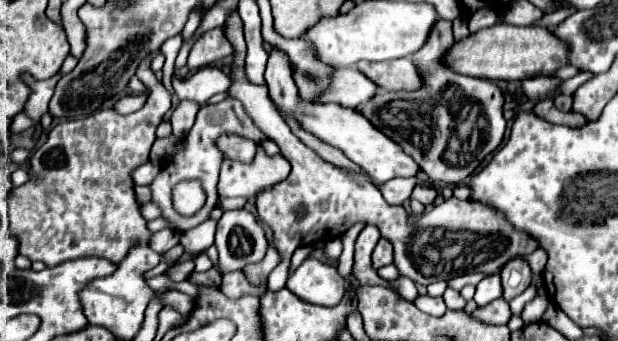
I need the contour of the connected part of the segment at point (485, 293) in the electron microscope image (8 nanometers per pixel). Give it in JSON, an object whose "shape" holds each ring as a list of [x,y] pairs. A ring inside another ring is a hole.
{"shape":[[[488,275],[476,285],[476,295],[474,301],[478,307],[488,305],[494,299],[502,297],[502,285],[500,285],[500,275]]]}

